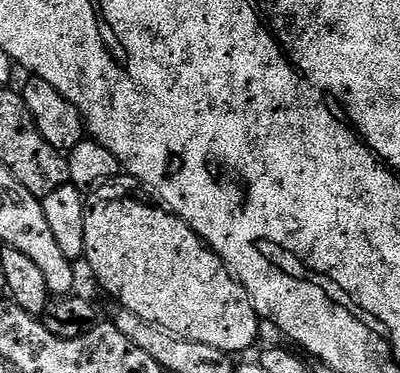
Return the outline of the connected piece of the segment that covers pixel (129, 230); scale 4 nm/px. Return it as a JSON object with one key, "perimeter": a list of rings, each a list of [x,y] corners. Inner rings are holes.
{"perimeter":[[[122,182],[105,184],[96,193],[97,200],[88,205],[85,213],[84,263],[89,263],[93,276],[118,300],[120,307],[131,314],[139,314],[163,330],[171,330],[187,342],[203,342],[230,354],[245,352],[257,340],[263,327],[255,306],[236,276],[180,218],[156,203],[144,204]]]}

